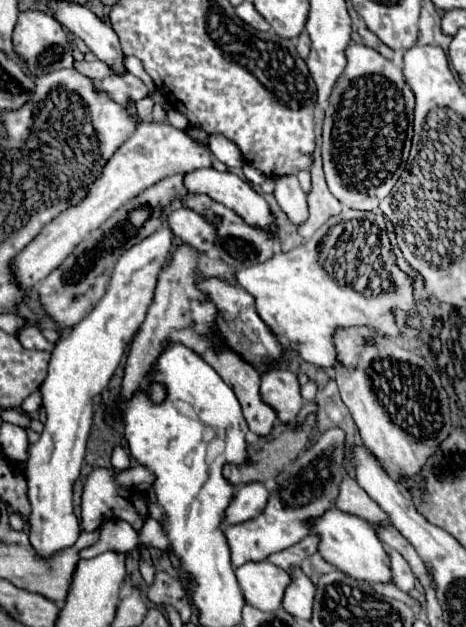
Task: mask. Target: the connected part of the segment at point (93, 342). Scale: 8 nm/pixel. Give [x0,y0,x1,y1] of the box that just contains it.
[26,228,174,556]

